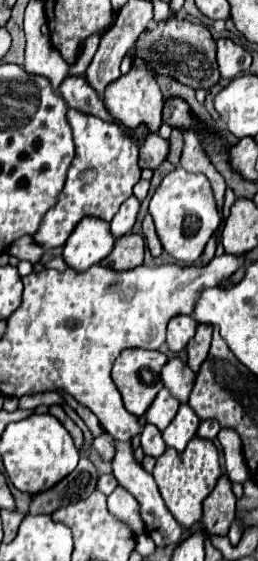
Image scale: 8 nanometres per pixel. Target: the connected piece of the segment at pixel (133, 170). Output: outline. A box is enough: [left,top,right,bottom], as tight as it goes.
[32,109,140,249]

